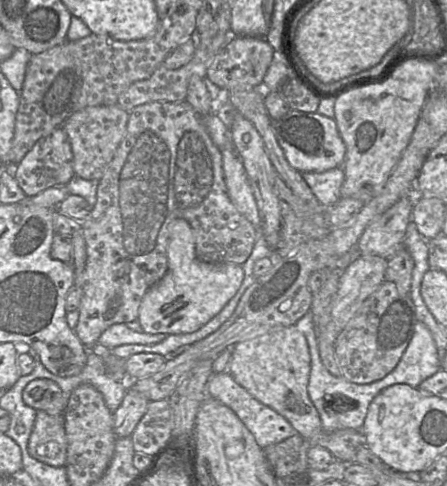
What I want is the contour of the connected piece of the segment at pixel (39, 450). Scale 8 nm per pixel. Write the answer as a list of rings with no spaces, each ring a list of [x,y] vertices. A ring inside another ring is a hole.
[[[37,410],[28,451],[33,458],[49,466],[65,466],[67,440],[64,414],[53,416],[43,410]]]

